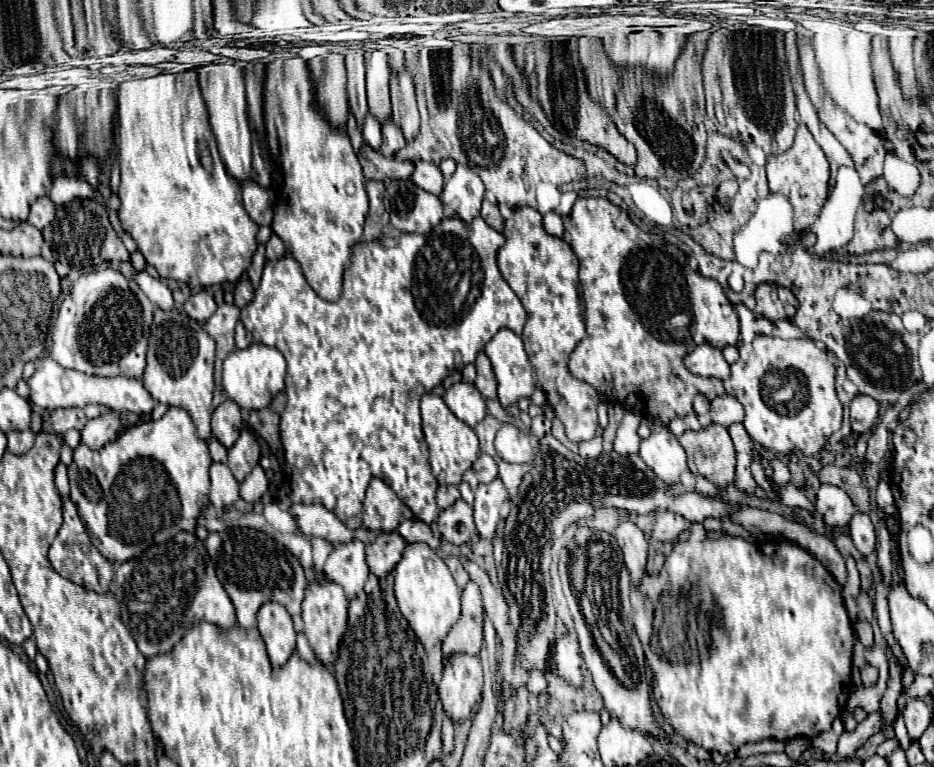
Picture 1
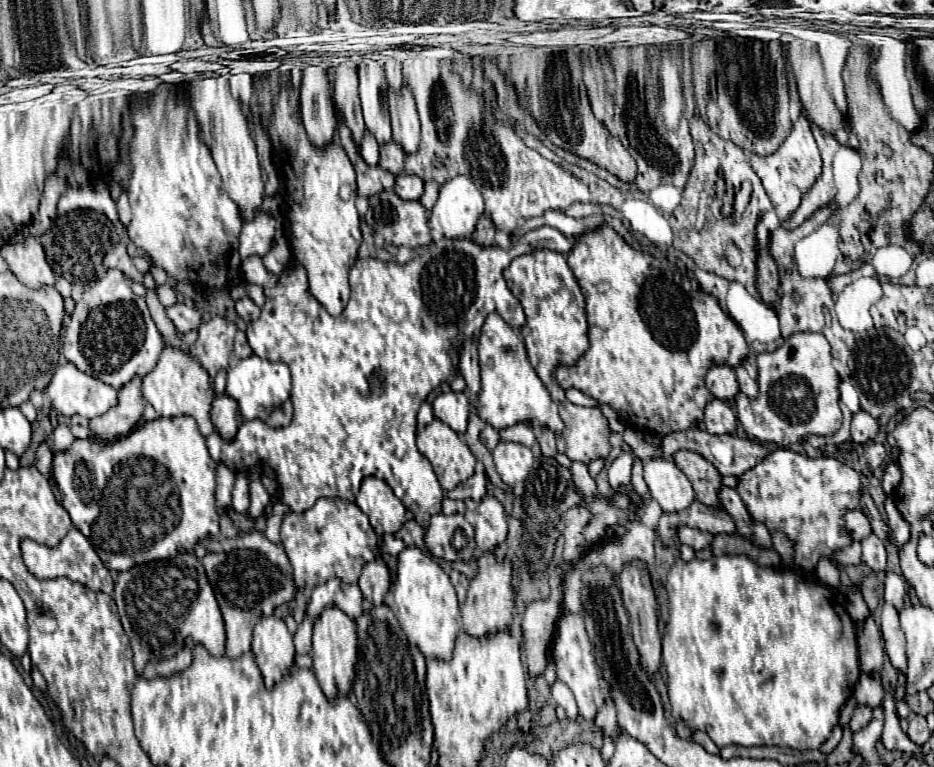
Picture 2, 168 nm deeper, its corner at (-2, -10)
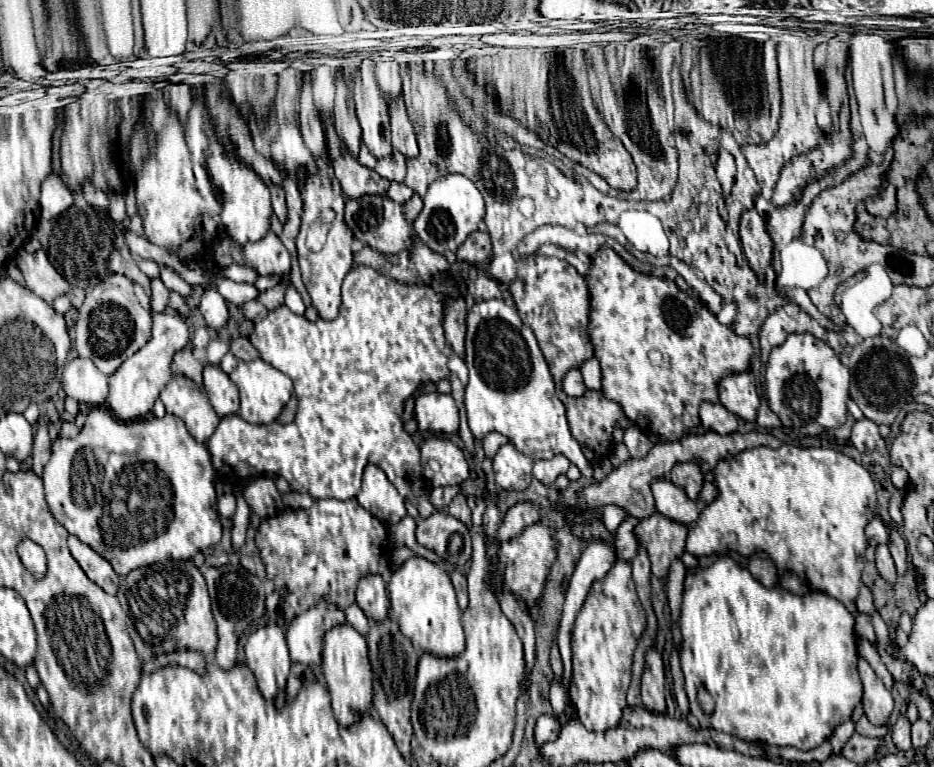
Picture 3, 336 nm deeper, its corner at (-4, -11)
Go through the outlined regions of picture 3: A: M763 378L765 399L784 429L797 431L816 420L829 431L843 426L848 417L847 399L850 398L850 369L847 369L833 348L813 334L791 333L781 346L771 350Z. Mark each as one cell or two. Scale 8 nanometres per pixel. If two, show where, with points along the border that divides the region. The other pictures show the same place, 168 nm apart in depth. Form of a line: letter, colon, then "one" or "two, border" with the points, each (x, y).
A: one

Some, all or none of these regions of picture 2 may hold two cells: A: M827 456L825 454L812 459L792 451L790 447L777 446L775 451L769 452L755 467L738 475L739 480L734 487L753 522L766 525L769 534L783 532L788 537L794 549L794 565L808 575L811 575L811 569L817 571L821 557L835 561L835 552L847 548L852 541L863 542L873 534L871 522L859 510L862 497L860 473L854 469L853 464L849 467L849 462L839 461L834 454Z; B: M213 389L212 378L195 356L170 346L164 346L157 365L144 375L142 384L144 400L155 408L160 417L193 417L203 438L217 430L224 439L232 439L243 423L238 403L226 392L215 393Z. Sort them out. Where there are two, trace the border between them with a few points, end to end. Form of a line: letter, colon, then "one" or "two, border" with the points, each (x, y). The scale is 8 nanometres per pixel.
A: two, border (858, 508), (850, 510), (844, 517), (846, 531), (852, 540)
B: two, border (214, 392), (210, 401), (209, 415), (210, 421), (216, 429)

